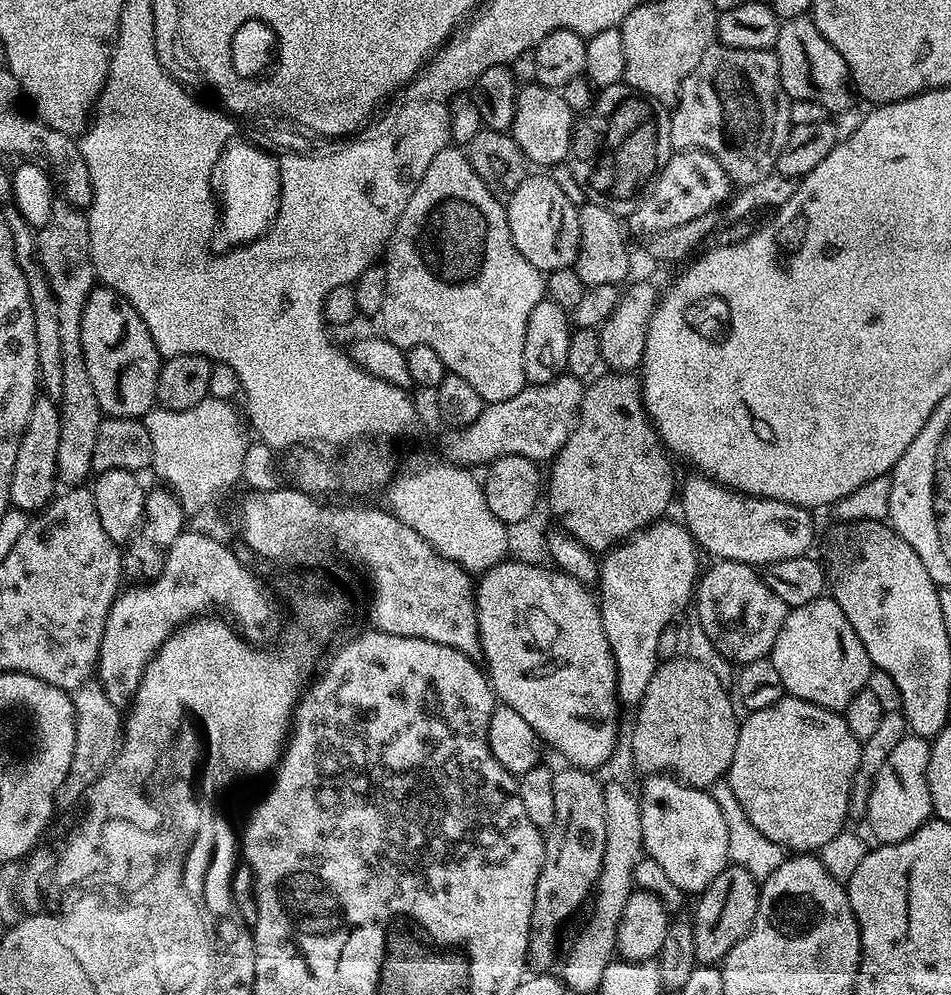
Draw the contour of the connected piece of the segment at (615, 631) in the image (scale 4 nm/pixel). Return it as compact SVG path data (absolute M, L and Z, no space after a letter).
M668 519L654 520L647 528L639 529L633 536L603 553L598 564L600 617L616 663L616 694L624 706L639 705L646 694L646 686L650 686L650 678L654 678L656 665L661 659L660 635L687 604L689 607L693 603L698 573L702 568L701 564L696 562L698 545L688 533L688 529L683 523L676 521L675 524Z

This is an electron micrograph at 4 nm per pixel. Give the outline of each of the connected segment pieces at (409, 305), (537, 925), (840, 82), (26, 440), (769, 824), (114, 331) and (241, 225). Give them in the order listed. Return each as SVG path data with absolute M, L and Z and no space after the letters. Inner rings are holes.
M449 146L443 148L438 154L434 154L434 162L426 169L426 174L422 182L418 182L418 190L410 194L410 202L406 202L406 210L402 210L402 218L396 220L394 230L388 239L388 247L382 253L382 263L386 270L386 298L382 302L379 323L384 323L382 335L387 340L394 342L394 346L402 349L410 349L421 344L430 346L430 350L438 353L438 358L442 358L445 369L451 375L463 378L465 382L470 382L474 390L488 404L506 402L506 398L514 398L528 384L526 378L526 322L530 322L530 310L538 306L540 300L546 296L546 276L539 272L518 250L512 241L510 234L510 222L508 221L507 207L502 203L501 197L490 194L486 186L482 186L482 178L474 174L474 166L470 166L467 155L459 147Z
M564 766L554 775L554 822L546 829L544 838L544 861L534 890L528 943L528 968L540 974L547 973L551 969L548 967L557 963L556 939L560 936L560 927L593 895L596 879L602 870L602 854L606 854L606 802L604 784L592 776L595 775L589 769L571 766Z
M799 16L783 21L774 51L778 58L780 81L787 96L792 100L819 102L826 106L829 114L847 110L848 103L851 102L852 96L854 97L848 67L842 54L838 54L838 50L834 50L834 46L830 46L830 42L822 38L822 30L814 26L811 18Z
M43 394L37 395L34 406L30 410L30 422L26 422L26 430L22 434L22 442L18 442L18 458L14 458L14 474L10 474L10 498L13 509L35 514L52 503L58 492L56 467L58 466L58 438L61 434L60 409L57 401Z
M785 694L778 702L774 702L774 706L766 706L766 710L750 712L743 717L738 734L738 746L734 746L734 758L732 759L732 765L728 767L726 779L730 790L734 790L734 798L738 798L738 806L742 806L746 818L750 818L750 822L754 826L754 830L758 830L758 834L766 834L766 838L770 838L770 842L774 842L778 847L787 850L789 853L812 854L824 848L826 842L830 842L830 838L834 838L839 832L845 831L844 820L849 819L850 790L858 770L861 743L861 740L854 738L854 734L850 734L850 726L846 726L841 713L831 712L829 708L823 708L817 704L800 700L797 696Z
M97 286L86 298L86 306L82 310L82 354L86 354L86 370L90 370L90 382L94 382L94 394L98 394L98 406L104 416L118 418L141 419L156 404L158 390L158 374L162 357L156 349L154 338L150 338L150 330L146 322L113 288Z
M252 144L242 145L240 156L218 172L218 228L224 231L228 246L243 246L260 239L271 228L278 207L277 161L271 160L263 147Z

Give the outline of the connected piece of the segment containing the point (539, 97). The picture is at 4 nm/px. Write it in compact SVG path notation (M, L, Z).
M535 82L525 84L516 94L516 113L510 134L524 151L524 157L533 165L560 164L569 159L572 150L574 114L566 106L559 91Z

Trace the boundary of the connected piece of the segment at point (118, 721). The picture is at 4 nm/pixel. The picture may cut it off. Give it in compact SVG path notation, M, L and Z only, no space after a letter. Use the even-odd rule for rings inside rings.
M90 678L86 683L71 693L72 705L74 706L74 758L70 762L70 770L66 770L66 778L62 778L62 786L58 786L55 791L54 806L57 809L70 808L79 801L83 801L87 797L89 789L92 788L94 782L104 772L108 763L111 762L113 756L116 755L118 747L122 739L122 712L114 702L110 702L110 698L106 698L106 690L99 679Z

